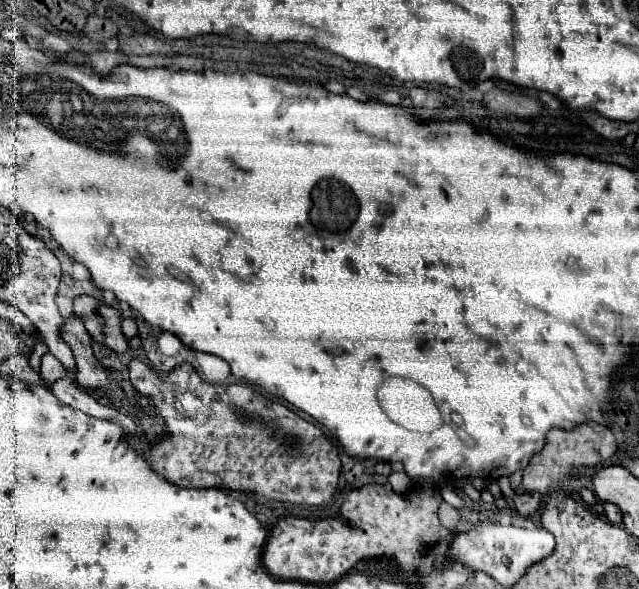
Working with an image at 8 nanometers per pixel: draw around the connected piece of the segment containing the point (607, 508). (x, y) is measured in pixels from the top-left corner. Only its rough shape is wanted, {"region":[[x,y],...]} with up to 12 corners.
{"region":[[604,503],[612,525],[622,525],[622,511],[614,503]]}

